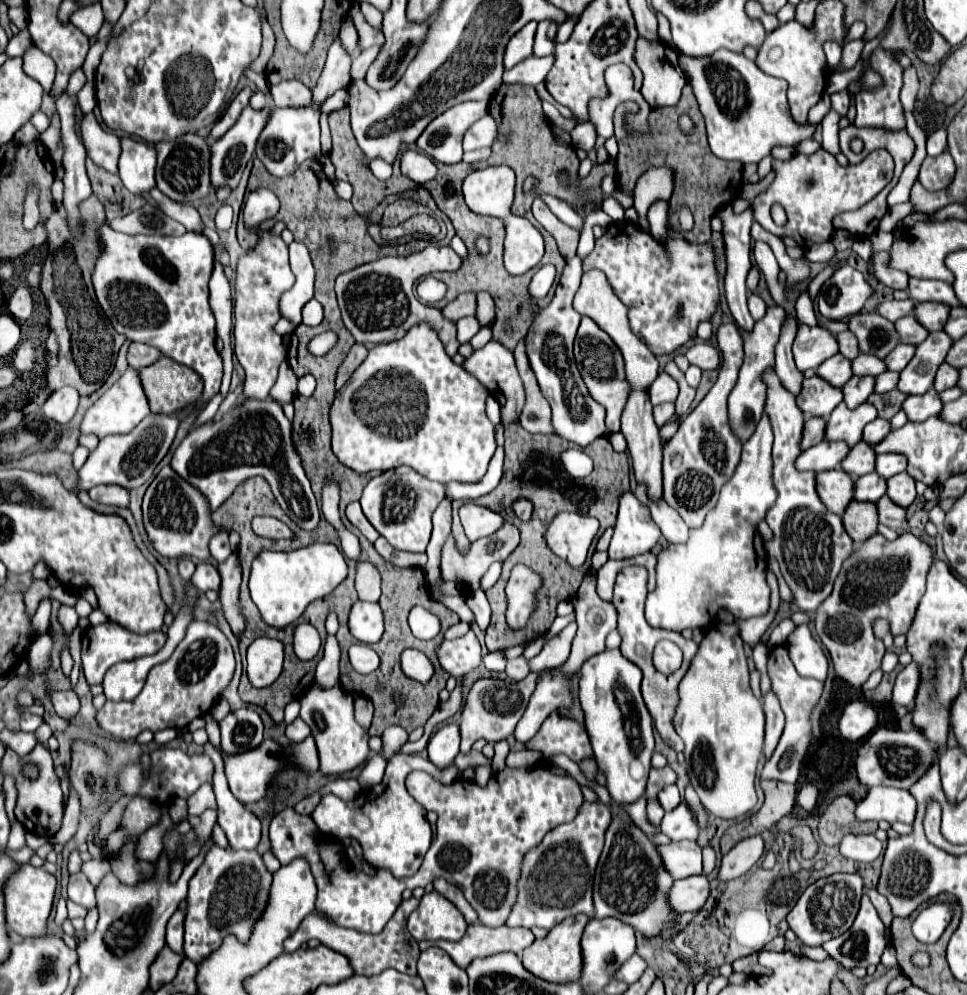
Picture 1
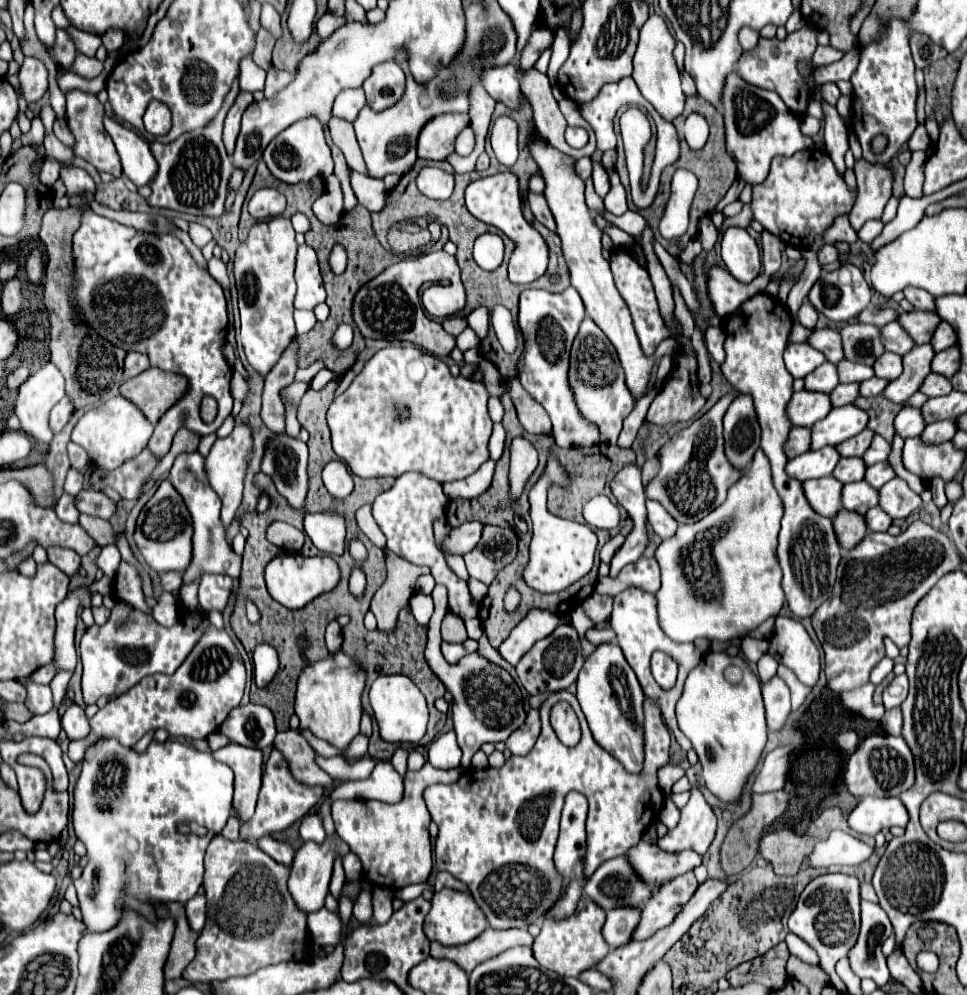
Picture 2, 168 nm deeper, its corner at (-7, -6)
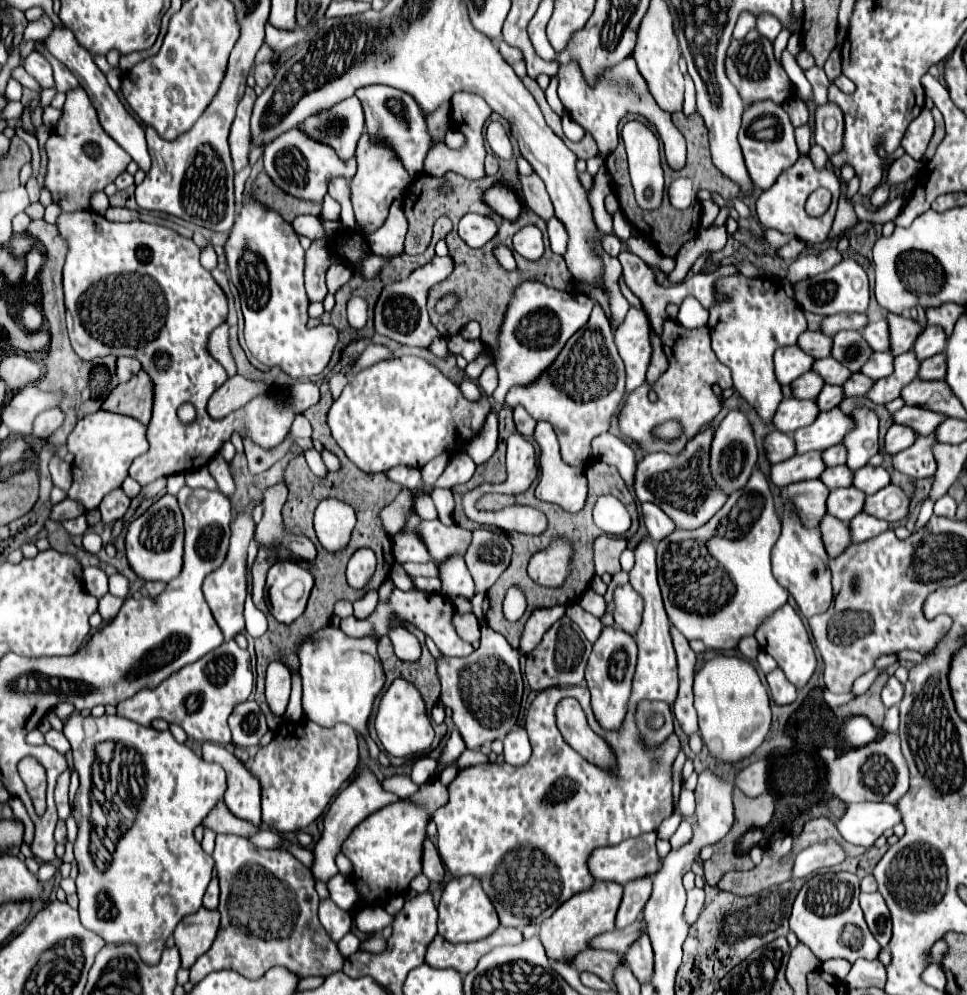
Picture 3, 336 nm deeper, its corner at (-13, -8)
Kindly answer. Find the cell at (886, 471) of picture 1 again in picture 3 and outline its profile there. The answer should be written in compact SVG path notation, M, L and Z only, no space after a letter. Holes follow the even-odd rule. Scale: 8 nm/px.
M861 467L853 473L853 487L865 495L873 495L889 485L889 473L883 467Z

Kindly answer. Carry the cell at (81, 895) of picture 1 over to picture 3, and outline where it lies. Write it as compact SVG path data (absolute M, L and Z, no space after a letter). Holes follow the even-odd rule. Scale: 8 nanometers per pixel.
M73 713L63 733L71 743L73 765L81 783L73 811L79 825L73 851L79 863L77 895L81 923L105 943L135 945L143 963L157 965L167 937L185 915L199 911L203 893L213 877L213 859L195 843L193 829L211 811L211 805L223 799L223 789L227 789L225 773L219 765L203 761L187 745L177 743L169 731L143 727L119 715L103 715L97 719ZM101 741L113 741L135 749L143 757L145 767L145 789L135 823L119 839L113 861L105 871L95 867L89 853L91 767L95 761L95 745Z

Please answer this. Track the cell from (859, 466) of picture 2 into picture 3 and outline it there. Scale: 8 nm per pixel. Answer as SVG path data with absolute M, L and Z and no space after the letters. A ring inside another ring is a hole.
M839 465L839 467L829 467L821 473L821 481L829 487L829 489L839 489L839 487L849 487L851 485L851 477L853 471L847 469L847 465Z

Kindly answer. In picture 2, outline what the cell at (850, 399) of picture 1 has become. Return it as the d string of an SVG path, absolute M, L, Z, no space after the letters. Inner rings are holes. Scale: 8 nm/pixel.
M849 383L849 385L837 385L837 391L831 393L833 399L833 407L843 407L843 405L851 405L855 403L855 399L859 397L859 383Z

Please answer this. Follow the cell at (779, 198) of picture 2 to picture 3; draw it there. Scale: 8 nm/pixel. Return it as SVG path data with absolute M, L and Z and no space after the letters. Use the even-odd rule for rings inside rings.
M803 155L803 157L797 159L797 163L791 169L787 169L783 175L779 175L779 179L775 181L775 185L771 189L767 189L759 195L759 199L757 199L757 217L769 229L777 229L785 235L795 233L805 243L823 243L829 237L833 217L835 217L835 211L837 211L837 201L839 201L839 179L837 179L835 171L833 169L817 171L813 167L811 159ZM819 187L829 189L831 195L833 195L833 201L831 201L831 207L827 209L825 215L809 217L805 213L805 201Z

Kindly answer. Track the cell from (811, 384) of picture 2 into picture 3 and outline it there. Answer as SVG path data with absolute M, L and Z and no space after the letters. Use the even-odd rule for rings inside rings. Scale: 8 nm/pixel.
M807 371L803 373L803 377L791 383L791 391L793 391L793 397L797 399L815 399L823 385L825 385L823 379L815 371Z

